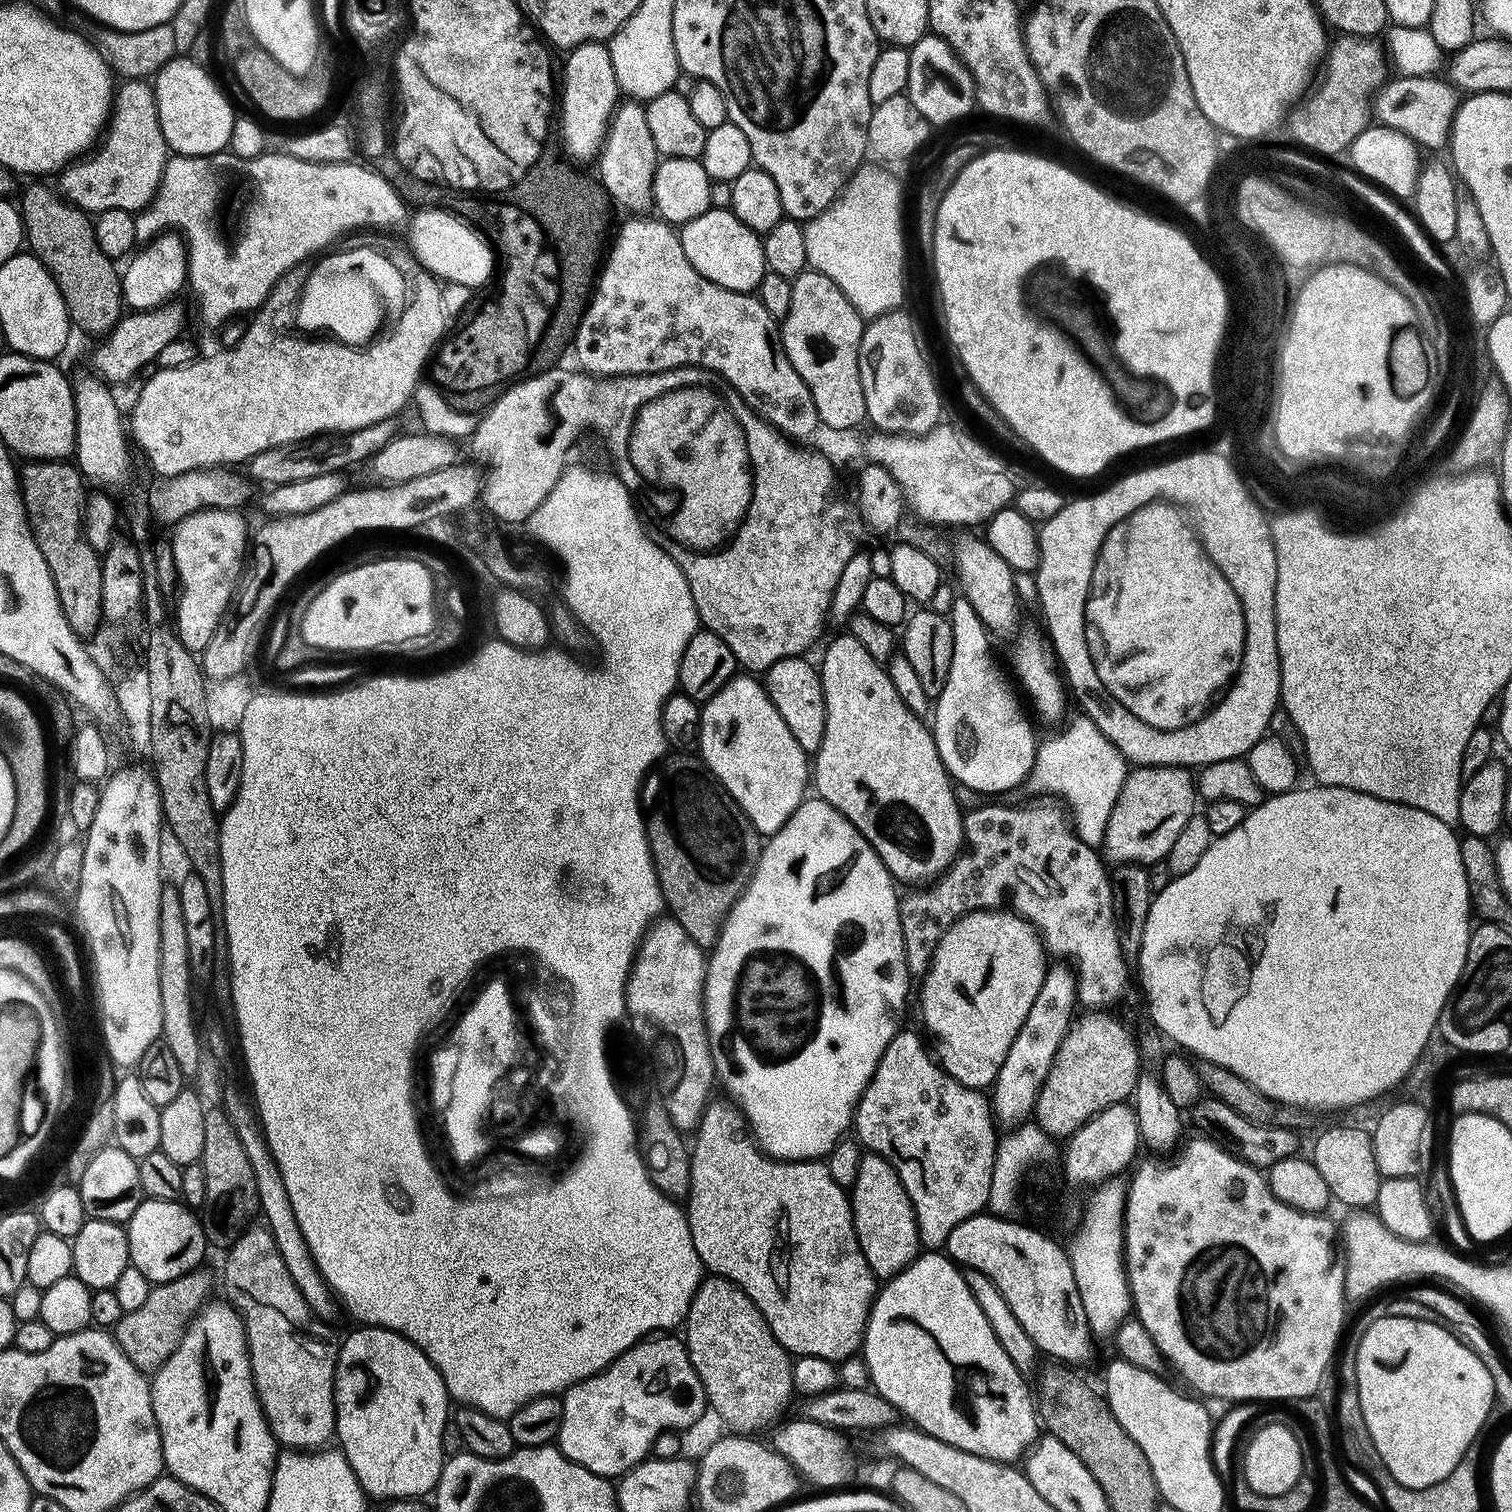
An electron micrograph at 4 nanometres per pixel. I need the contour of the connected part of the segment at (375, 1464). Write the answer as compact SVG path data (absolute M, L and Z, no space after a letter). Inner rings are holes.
M356 1326L356 1329L341 1342L340 1353L337 1351L334 1359L336 1361L336 1377L332 1383L334 1386L334 1402L336 1403L336 1430L334 1436L337 1441L340 1439L339 1451L343 1452L344 1457L350 1462L358 1482L364 1487L365 1497L372 1499L373 1496L376 1500L384 1500L383 1502L427 1497L427 1492L429 1495L435 1489L436 1483L440 1481L440 1475L444 1470L446 1459L444 1431L450 1422L450 1412L448 1416L448 1404L450 1405L448 1388L444 1384L442 1374L434 1366L434 1362L430 1362L430 1358L426 1358L424 1351L418 1346L414 1346L414 1342L410 1342L402 1334L398 1334L389 1328L377 1328L375 1326Z

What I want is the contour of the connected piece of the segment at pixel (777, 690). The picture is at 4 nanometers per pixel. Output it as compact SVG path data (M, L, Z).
M803 655L787 657L785 660L774 662L763 673L762 679L768 687L768 696L772 699L771 707L777 716L783 720L790 734L800 744L806 754L814 754L820 748L824 737L824 719L826 706L824 705L824 687L820 681L817 665L806 660Z

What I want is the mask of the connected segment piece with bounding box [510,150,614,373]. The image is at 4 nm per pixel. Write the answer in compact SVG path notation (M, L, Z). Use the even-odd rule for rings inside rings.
M545 150L535 166L510 190L511 203L527 210L542 226L560 267L560 296L532 351L530 368L533 373L557 367L563 361L560 359L564 351L573 347L576 331L592 299L602 267L602 257L609 239L608 223L612 220L614 209L614 201L599 179L595 175L587 176L579 172L576 169L579 167L571 159L560 160L561 153L557 152Z

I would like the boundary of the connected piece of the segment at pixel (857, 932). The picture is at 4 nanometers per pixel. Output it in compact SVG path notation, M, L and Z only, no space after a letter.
M806 798L798 806L798 810L794 810L792 817L782 826L782 830L778 830L772 836L767 837L766 843L760 849L760 860L756 864L756 871L752 874L752 881L728 911L728 916L724 919L724 925L720 927L720 937L716 939L716 943L710 949L710 955L707 957L708 973L704 979L704 1020L708 1026L708 1034L713 1041L720 1040L721 1046L724 1047L725 1058L730 1063L737 1064L740 1067L740 1073L736 1076L735 1103L740 1105L745 1118L748 1119L749 1129L756 1143L759 1144L761 1152L765 1156L772 1157L773 1160L814 1160L824 1158L824 1155L835 1146L836 1139L847 1128L849 1131L850 1125L854 1120L854 1109L856 1103L860 1100L860 1095L866 1090L868 1083L872 1081L872 1076L876 1073L876 1067L880 1064L880 1059L886 1050L886 1046L896 1037L896 1033L901 1031L902 1024L900 1024L900 1019L903 1018L904 1007L908 1004L908 973L910 973L910 967L907 964L907 950L904 948L904 928L900 921L900 896L898 891L896 892L895 887L897 888L897 885L894 883L891 874L886 870L880 855L870 846L868 839L837 808L830 806L825 800Z

